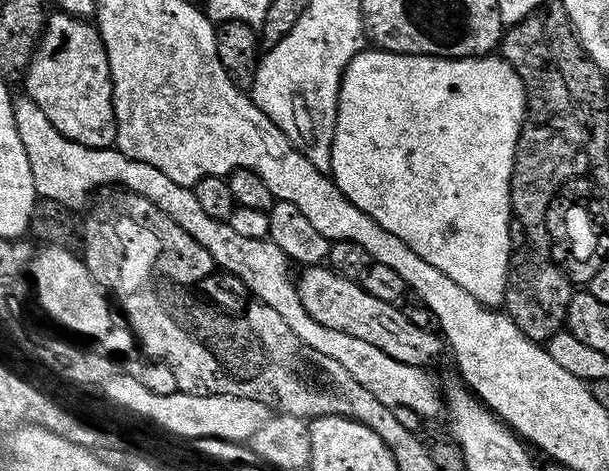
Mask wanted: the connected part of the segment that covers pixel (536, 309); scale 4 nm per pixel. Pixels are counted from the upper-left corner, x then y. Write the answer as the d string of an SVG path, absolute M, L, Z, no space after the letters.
M526 248L520 255L512 258L503 309L509 314L515 327L519 327L523 335L527 335L527 339L548 343L552 337L559 335L566 328L575 286L554 265L548 248L533 248Z

